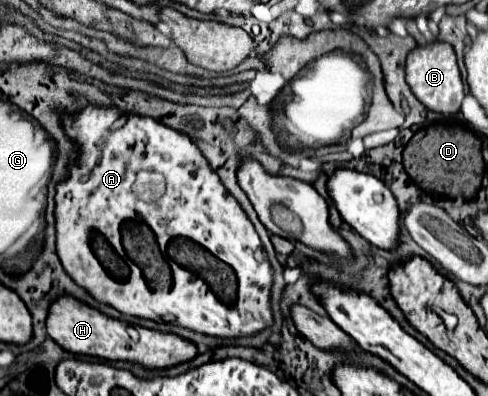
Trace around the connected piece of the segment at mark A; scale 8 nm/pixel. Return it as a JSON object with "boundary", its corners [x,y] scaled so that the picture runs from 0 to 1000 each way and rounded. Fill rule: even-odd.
{"boundary":[[[230,270],[176,275],[168,295],[135,295],[131,306],[139,346],[164,371],[160,407],[139,422],[143,452],[115,472],[115,624],[135,689],[197,760],[234,775],[250,795],[311,806],[320,816],[352,816],[451,856],[512,851],[545,826],[557,826],[561,795],[553,735],[561,684],[549,644],[529,644],[529,634],[537,634],[537,609],[488,508],[463,482],[455,457],[447,457],[447,442],[430,427],[430,417],[414,407],[414,386],[398,376],[389,346],[373,346],[373,336],[340,326],[340,316],[307,306],[307,295],[262,295],[262,321],[230,326],[238,301],[242,280]],[[291,427],[311,427],[340,447],[340,482],[316,513],[295,513],[270,487],[279,437]],[[254,558],[299,563],[316,583],[332,639],[340,639],[340,624],[357,598],[393,604],[434,634],[434,644],[484,684],[484,765],[475,775],[451,765],[418,705],[398,699],[389,679],[369,674],[361,659],[348,659],[357,694],[352,730],[328,745],[311,740],[291,699],[291,684],[258,649],[250,624],[246,568]],[[189,588],[205,588],[262,664],[262,710],[234,705],[205,669],[184,624]]]}

